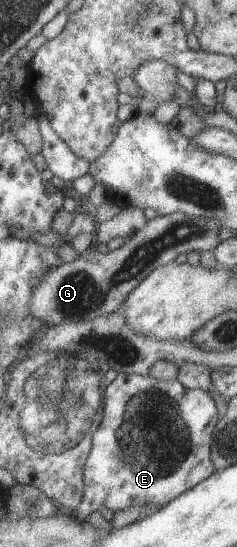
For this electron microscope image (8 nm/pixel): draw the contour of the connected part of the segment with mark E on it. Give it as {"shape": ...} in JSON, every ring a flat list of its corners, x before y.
{"shape":[[117,373,116,378,104,388,102,420,92,435,90,452,85,460,83,500,73,513,75,520,85,522,86,517,101,506,113,512,135,506,159,509,203,482,215,472,210,448,217,420,217,408,209,392,184,388,178,381]]}

